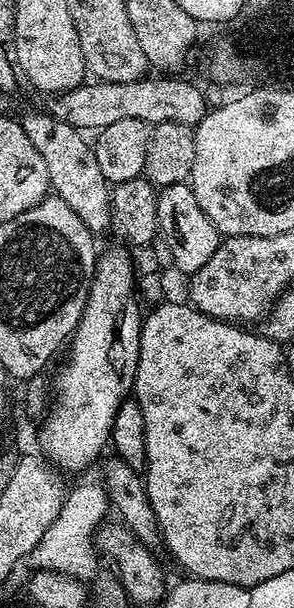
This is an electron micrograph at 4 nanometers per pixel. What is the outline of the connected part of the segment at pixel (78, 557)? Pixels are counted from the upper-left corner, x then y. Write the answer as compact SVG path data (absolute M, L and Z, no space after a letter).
M100 481L85 482L72 491L70 489L64 497L57 520L49 526L41 538L41 543L30 553L28 565L32 565L31 568L35 570L56 571L58 574L69 575L82 582L94 579L99 560L94 538L98 528L106 521L109 511L110 502Z

